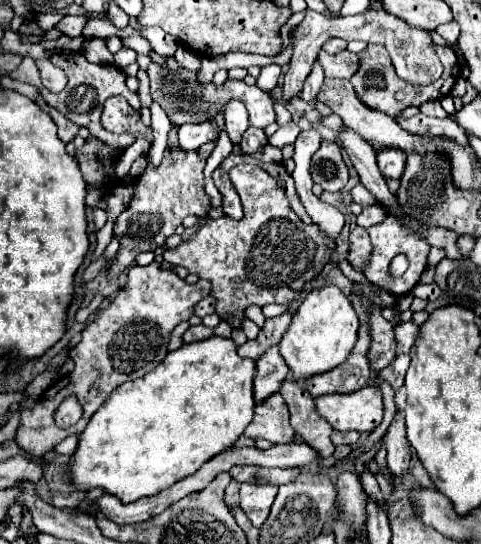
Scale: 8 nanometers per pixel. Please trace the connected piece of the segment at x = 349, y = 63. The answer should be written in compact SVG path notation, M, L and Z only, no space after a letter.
M348 50L340 52L340 54L334 54L330 56L328 52L320 52L320 64L326 72L328 78L352 78L356 74L356 68L360 66L360 58L358 54L352 54Z

